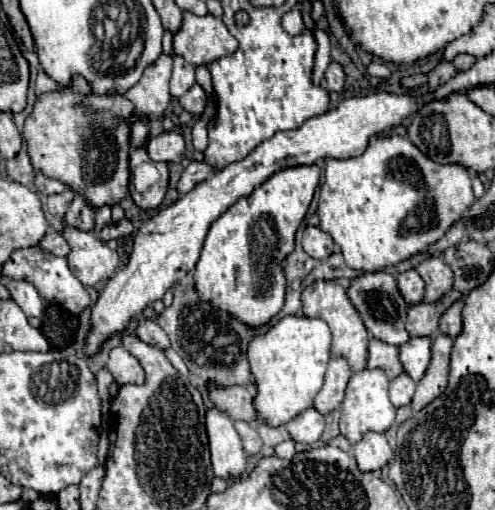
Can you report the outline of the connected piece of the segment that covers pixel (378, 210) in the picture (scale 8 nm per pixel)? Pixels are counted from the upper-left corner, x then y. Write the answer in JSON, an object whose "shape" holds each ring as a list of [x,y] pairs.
{"shape":[[[387,135],[373,137],[367,151],[359,157],[325,161],[325,183],[321,187],[317,215],[321,219],[319,227],[341,247],[345,263],[351,269],[379,271],[417,257],[427,247],[437,243],[447,229],[461,219],[471,203],[475,203],[475,195],[471,191],[471,177],[465,167],[437,165],[431,159],[425,159],[425,155],[421,155],[421,151],[409,143],[409,137]]]}

